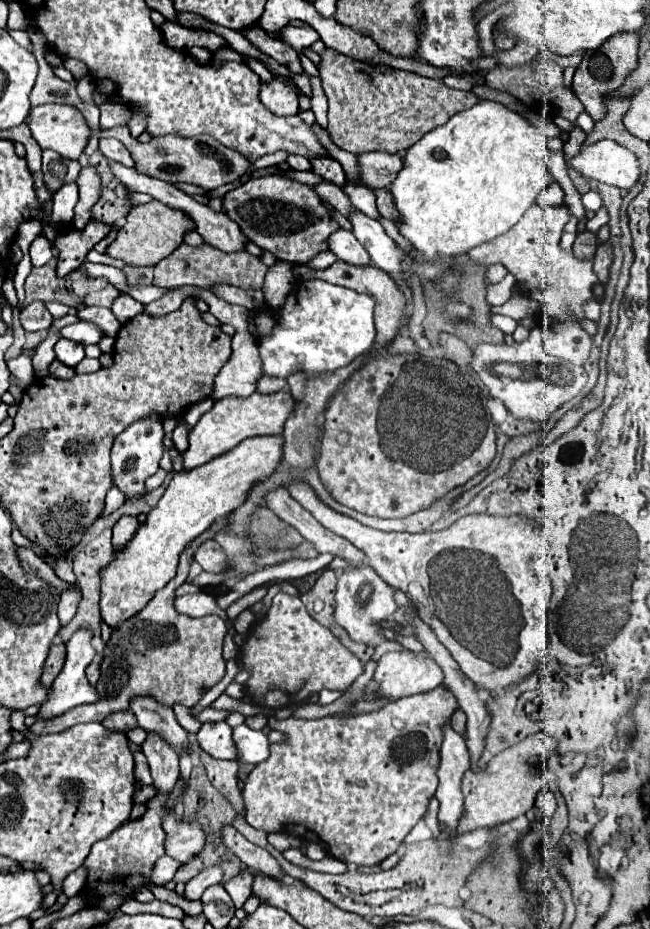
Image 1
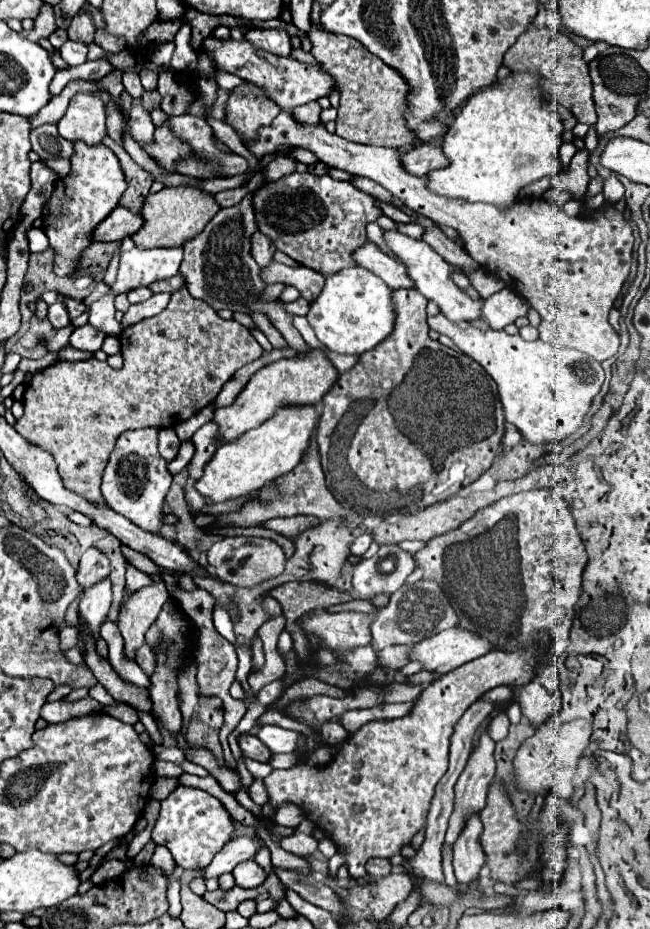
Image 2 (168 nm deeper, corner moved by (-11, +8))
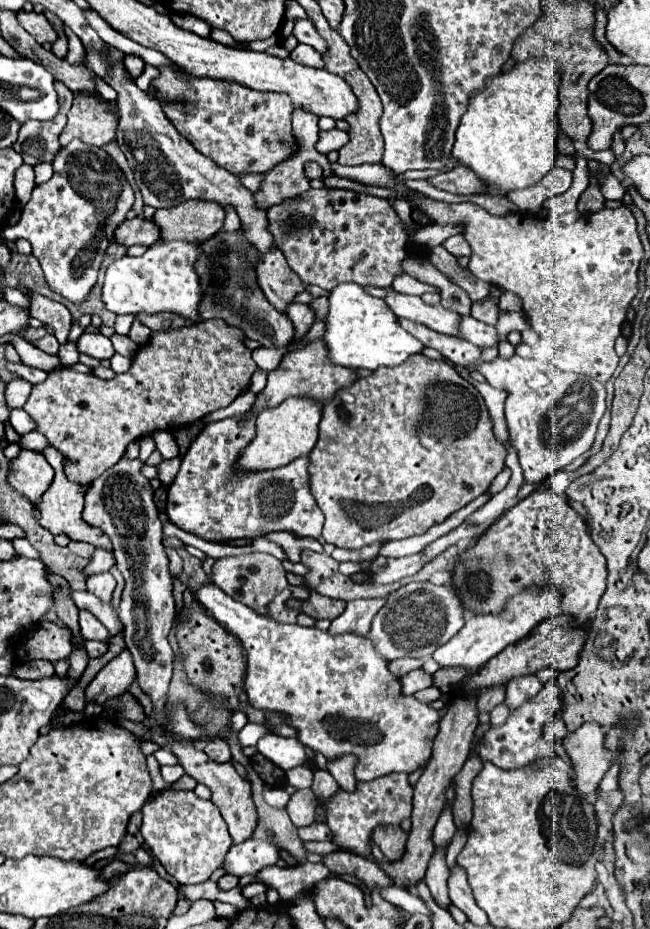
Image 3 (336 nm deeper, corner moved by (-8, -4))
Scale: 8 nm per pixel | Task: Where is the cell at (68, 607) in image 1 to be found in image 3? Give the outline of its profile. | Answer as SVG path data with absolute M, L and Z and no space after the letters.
M101 547L95 549L93 557L91 557L91 563L87 567L87 575L93 575L93 573L101 573L101 571L109 571L111 567L115 565L115 555L113 551L105 551Z

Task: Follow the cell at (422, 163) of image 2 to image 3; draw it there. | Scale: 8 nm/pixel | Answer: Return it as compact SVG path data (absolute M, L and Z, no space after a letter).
M457 165L449 173L431 177L429 183L433 183L435 187L443 191L459 193L459 195L471 195L471 193L481 191L481 187L485 187L485 183L481 183L481 179L477 179L477 175L473 175L473 171L469 171L465 165Z

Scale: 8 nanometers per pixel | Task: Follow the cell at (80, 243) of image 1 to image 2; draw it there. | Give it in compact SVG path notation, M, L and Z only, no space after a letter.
M116 207L98 227L92 231L92 241L120 241L124 237L130 237L142 227L140 213L132 213L124 207Z

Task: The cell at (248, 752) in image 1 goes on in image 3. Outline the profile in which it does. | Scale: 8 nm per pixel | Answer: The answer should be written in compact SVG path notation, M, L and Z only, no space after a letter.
M269 733L259 739L257 749L261 755L265 755L283 771L289 771L307 761L305 747L295 737L279 737L279 735Z

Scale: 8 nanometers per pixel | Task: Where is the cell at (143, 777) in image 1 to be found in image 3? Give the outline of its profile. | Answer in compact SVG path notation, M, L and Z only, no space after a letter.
M175 765L175 767L161 767L161 775L163 775L163 779L167 781L167 783L175 783L177 779L181 779L183 777L183 767L181 765Z

